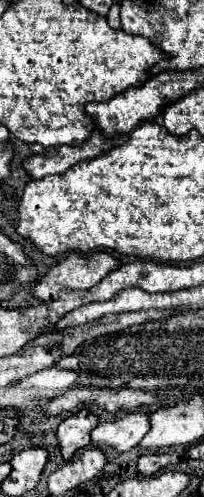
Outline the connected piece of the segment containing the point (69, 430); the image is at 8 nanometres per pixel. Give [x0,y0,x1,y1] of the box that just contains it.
[57,408,99,460]

